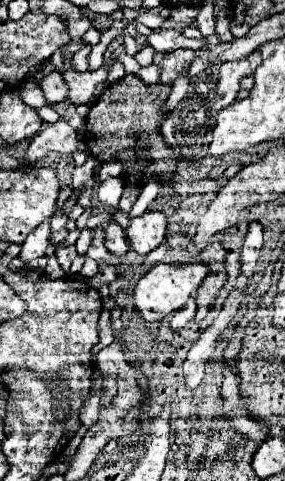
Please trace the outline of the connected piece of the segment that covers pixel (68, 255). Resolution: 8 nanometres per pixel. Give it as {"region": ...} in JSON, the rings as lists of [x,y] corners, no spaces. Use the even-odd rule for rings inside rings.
{"region":[[[60,246],[58,250],[56,250],[56,258],[58,258],[58,264],[62,266],[62,270],[68,274],[70,272],[70,264],[72,264],[72,260],[76,258],[78,254],[76,254],[76,248],[74,246]]]}

